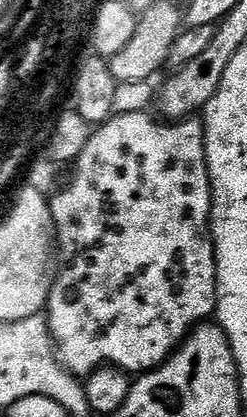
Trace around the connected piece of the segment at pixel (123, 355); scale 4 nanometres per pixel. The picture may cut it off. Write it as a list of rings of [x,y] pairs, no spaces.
[[[147,111],[136,113],[122,113],[120,115],[113,115],[106,123],[99,125],[93,131],[92,137],[86,142],[86,150],[82,150],[82,154],[74,162],[72,172],[72,184],[68,184],[60,193],[55,197],[54,195],[50,200],[50,207],[52,210],[52,223],[54,225],[54,240],[58,245],[58,252],[64,255],[64,265],[60,268],[60,273],[55,273],[54,279],[51,281],[48,289],[48,302],[46,305],[46,319],[48,322],[48,330],[52,335],[52,342],[56,346],[56,356],[59,358],[60,363],[64,365],[64,369],[71,372],[77,378],[83,378],[91,374],[95,368],[103,368],[111,366],[113,368],[121,368],[124,372],[129,374],[143,374],[152,372],[155,368],[165,364],[180,347],[181,342],[185,340],[188,333],[198,324],[211,321],[216,311],[216,252],[212,249],[212,238],[210,235],[210,221],[212,219],[212,184],[208,181],[208,167],[204,161],[204,125],[199,119],[185,118],[175,122],[161,122],[159,119],[151,120],[148,117]]]

